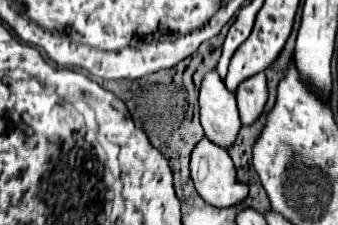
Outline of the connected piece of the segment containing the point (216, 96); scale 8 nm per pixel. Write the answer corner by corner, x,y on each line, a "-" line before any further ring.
215,70
203,78
199,106
201,106
201,126
205,130
205,136
223,150
229,150
237,140
237,134
241,130
241,120
237,114
235,96
225,88

